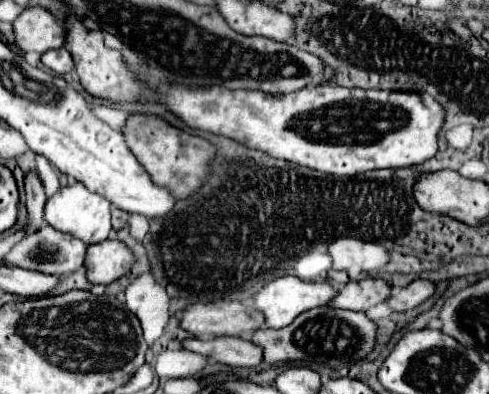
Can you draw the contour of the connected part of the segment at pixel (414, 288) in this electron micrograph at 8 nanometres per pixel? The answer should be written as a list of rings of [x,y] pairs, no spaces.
[[[416,279],[404,289],[392,291],[392,295],[386,299],[386,303],[392,307],[392,311],[408,311],[424,303],[434,293],[434,283],[426,279]]]

